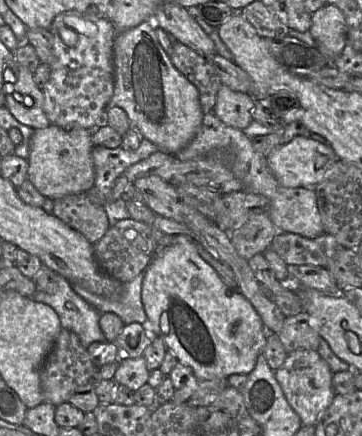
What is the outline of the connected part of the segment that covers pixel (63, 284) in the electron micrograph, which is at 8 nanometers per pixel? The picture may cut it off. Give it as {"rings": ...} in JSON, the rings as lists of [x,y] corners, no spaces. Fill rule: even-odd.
{"rings":[[[57,275],[56,281],[59,287],[55,293],[37,290],[32,300],[52,307],[59,316],[61,327],[76,333],[85,348],[94,342],[105,342],[99,325],[102,313],[79,296],[67,279]]]}

